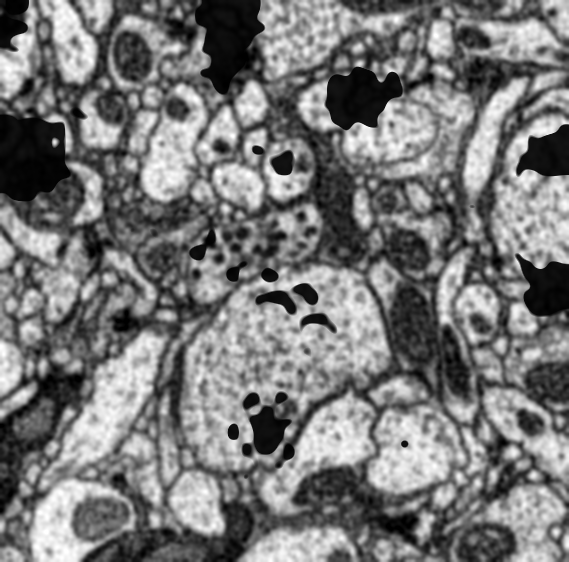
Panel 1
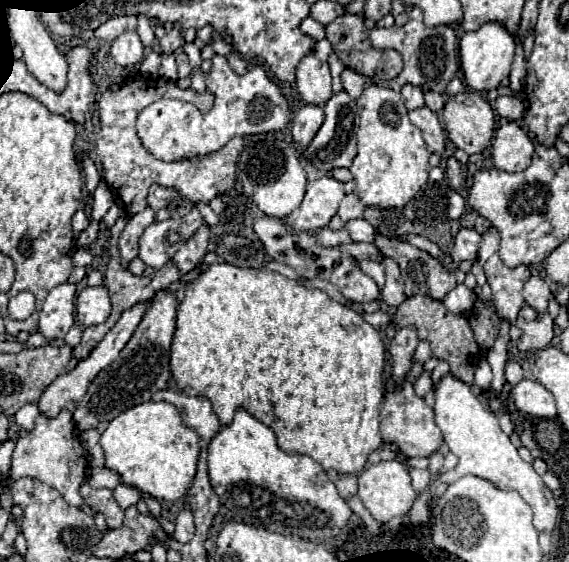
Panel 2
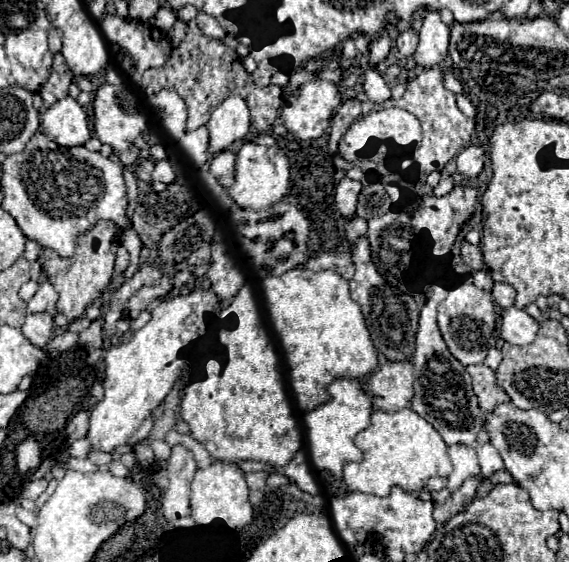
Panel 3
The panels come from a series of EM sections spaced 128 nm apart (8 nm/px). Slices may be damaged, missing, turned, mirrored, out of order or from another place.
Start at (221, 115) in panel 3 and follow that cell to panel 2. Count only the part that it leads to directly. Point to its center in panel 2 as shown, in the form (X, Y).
(313, 83)

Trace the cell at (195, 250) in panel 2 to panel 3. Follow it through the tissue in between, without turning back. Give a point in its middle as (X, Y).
(348, 192)

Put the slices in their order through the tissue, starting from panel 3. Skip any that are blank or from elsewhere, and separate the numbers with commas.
3, 1, 2

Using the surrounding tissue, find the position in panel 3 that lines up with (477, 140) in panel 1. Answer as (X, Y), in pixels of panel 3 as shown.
(469, 144)

